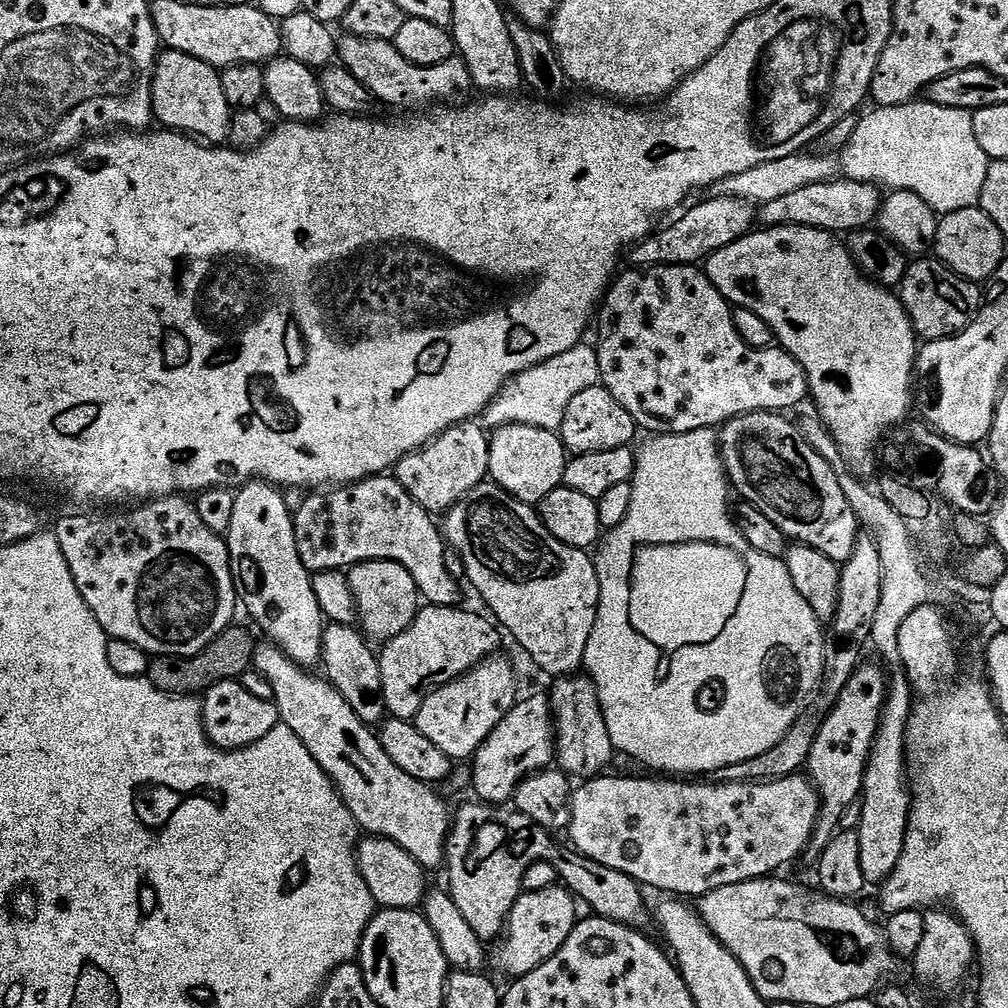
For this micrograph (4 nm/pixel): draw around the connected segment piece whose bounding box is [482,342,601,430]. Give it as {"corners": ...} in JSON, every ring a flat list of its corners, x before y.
{"corners":[[581,342,566,350,566,354,558,354,512,377,484,409,482,420,492,430,505,428,507,424,558,430,562,426,562,418,566,418,566,406,570,406,570,402,574,402,574,398,578,398,582,390,595,388,600,383,600,367,595,347,591,343]]}

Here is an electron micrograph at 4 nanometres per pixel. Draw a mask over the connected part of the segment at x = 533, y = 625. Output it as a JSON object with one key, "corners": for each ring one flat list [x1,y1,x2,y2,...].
{"corners":[[491,482,470,490,470,494,459,500,443,520,447,543,462,554,462,562,466,562,467,583,476,587,495,623,528,651,529,658,542,671,561,678,579,673,586,654,586,642,590,642,600,605,595,559,585,549,571,548,558,542,533,505,515,500,509,492]]}

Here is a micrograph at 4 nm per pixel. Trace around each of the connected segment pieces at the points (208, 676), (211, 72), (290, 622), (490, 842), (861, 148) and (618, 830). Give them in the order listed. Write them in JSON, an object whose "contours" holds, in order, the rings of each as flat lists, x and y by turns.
{"contours":[[[229,626,225,632,218,634,207,644,202,651,193,656,158,656,149,663,147,679,163,692,169,692,171,696,196,696,203,694,218,682,234,680,243,677,244,673,253,667,254,657,258,647,257,641,252,641,252,636,244,628]],[[171,50,161,51,156,57,156,69,152,72,152,114,157,121,161,120,164,123,161,125,165,129,183,132,209,145,220,146,227,141,233,111,226,102,226,94,222,90,220,72,217,69,211,68,209,64,190,54]],[[251,479,247,484,243,485,235,493,236,501,234,502,234,518,230,518,230,530,226,534,226,543,228,545,228,557,230,558,230,566,232,567,232,581,236,587,236,599,246,611,252,615,252,620,265,632,267,639,276,647,283,650,287,656,299,664,301,668,309,670,315,669,321,663,320,651,322,650,322,638,324,637,324,629,326,627,326,617,324,611,318,606,318,598,314,598,314,590,312,589,313,573,308,571,308,567,302,562,302,558,298,554,298,542,296,541,296,521,294,519,293,509,288,509,288,504,284,501,285,493,281,491,277,485,270,484,266,480]],[[475,803,464,804,457,812,455,809,448,830,446,891,454,906,462,910,462,918,470,922,470,930,480,940,492,942,503,933,510,910,522,894,526,870,541,862,560,864,564,856,560,856,560,844,553,833,526,818,526,814,495,804]],[[909,102,889,108,876,106,871,110,873,112,869,116,860,116,850,142,839,153,838,164,847,179,875,184,884,190,913,192,937,214,966,210,979,205,982,186,986,186,990,161,986,150,978,146,978,138,974,138,971,112,950,110,950,106,927,102]],[[601,774,583,781,584,784,575,789,568,809,568,826,571,847,579,855,588,860,598,862,602,866,610,866,610,870,618,870,630,878,634,878,645,889,657,888,660,894,671,894,676,898,699,898,708,892,718,890,722,886,741,884,747,880,759,880,771,877,783,864,788,864,800,851,809,847,812,834,816,830,816,822,820,819,820,797,811,781,803,775,787,776,781,780,769,780,762,784,683,784,680,778,656,778,660,780,639,780,636,776,608,776]]]}

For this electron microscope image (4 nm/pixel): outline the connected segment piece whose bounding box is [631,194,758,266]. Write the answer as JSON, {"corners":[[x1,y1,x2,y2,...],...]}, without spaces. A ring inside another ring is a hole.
{"corners":[[716,194,713,200,696,204,685,216,680,216,669,228,653,231,631,249,633,265,655,266,658,264,699,265,707,261,718,250,730,246,742,236,753,231,758,220,758,212,749,201,733,196],[753,223,753,224,752,224],[700,260,700,261,699,261]]}

